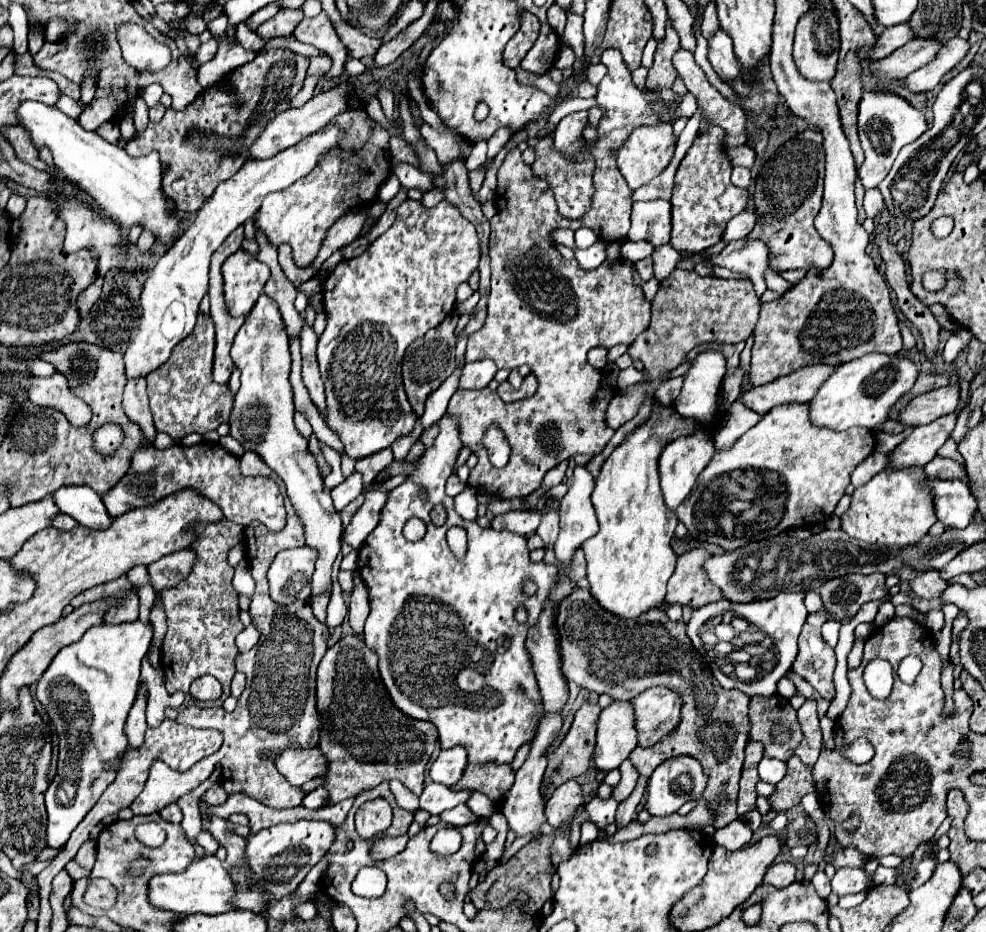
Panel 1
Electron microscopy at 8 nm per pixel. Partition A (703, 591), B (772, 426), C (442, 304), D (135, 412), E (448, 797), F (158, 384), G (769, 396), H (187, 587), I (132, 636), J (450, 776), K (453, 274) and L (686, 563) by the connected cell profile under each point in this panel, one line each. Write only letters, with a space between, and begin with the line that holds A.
A L
B
C K
D
E
F
G
H
I
J

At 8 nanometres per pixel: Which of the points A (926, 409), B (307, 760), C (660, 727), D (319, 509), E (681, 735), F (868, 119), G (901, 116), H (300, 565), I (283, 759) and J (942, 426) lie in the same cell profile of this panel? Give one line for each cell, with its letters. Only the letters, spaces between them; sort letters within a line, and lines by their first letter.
A
B I
C
D
E
F G
H
J

